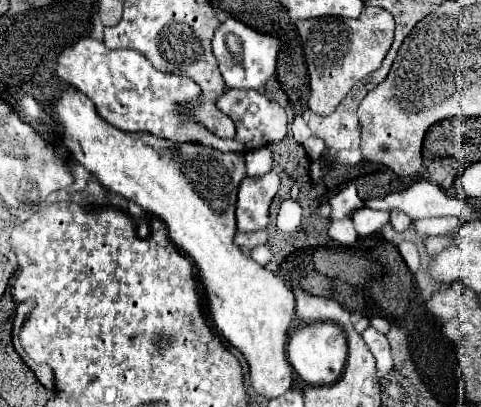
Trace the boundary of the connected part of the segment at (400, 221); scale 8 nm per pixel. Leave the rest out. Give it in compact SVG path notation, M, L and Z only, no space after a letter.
M391 212L391 226L397 230L397 232L403 232L403 230L407 230L409 226L411 226L411 218L407 216L407 214L403 214L403 212Z

